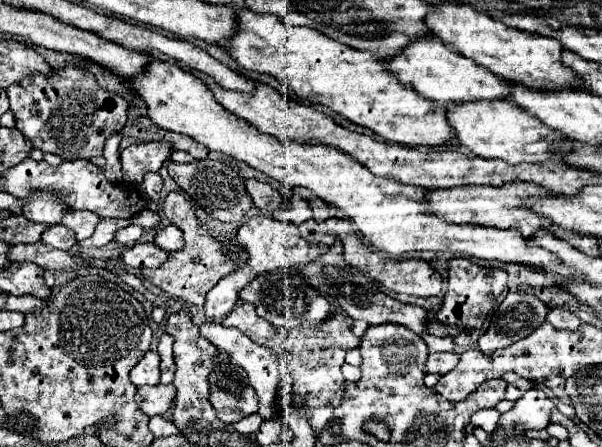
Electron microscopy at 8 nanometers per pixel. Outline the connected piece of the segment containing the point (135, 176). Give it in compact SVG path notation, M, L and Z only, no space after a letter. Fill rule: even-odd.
M167 141L129 145L127 149L121 151L125 181L139 187L143 183L143 175L149 171L157 173L169 159L169 155L171 155L171 145Z

